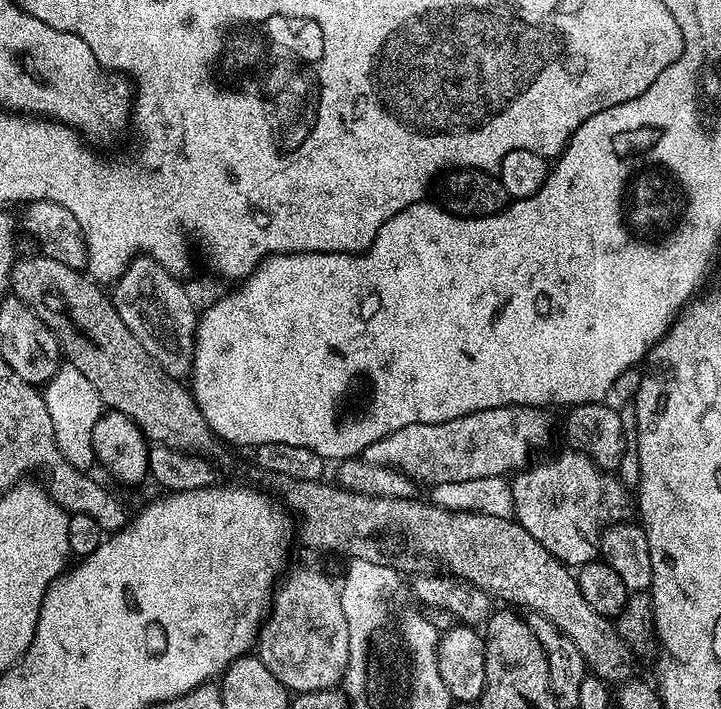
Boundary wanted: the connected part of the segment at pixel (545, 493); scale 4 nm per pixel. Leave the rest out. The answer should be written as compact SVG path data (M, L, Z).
M563 451L511 477L512 512L526 534L542 542L554 558L569 566L579 566L599 557L600 533L609 526L627 521L631 512L633 515L634 500L628 497L616 474L599 468L586 454Z

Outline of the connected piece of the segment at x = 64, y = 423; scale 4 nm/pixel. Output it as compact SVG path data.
M65 363L56 371L54 378L43 385L42 395L46 402L46 410L50 410L50 422L54 422L56 445L60 447L60 455L81 470L91 469L96 455L92 449L94 426L102 415L102 405L98 398L98 390L90 386L86 374L75 368L72 363Z

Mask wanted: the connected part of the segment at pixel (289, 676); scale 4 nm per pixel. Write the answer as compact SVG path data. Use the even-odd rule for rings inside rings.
M300 568L288 581L275 589L270 604L270 615L263 621L258 637L258 655L260 661L284 683L284 687L293 693L327 692L335 689L344 679L350 658L350 630L346 614L342 610L337 585L332 585L326 577L314 569Z

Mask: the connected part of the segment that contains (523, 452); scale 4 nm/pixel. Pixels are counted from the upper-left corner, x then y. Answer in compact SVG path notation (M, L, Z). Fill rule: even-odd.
M515 404L494 410L478 410L474 414L466 414L450 422L418 422L414 426L402 426L402 430L394 430L394 434L386 434L378 438L378 442L366 446L362 460L368 464L377 464L380 468L397 468L398 471L428 484L427 486L446 482L470 482L470 478L507 477L513 470L523 469L533 459L532 452L546 447L551 442L552 420L548 414L543 408Z

